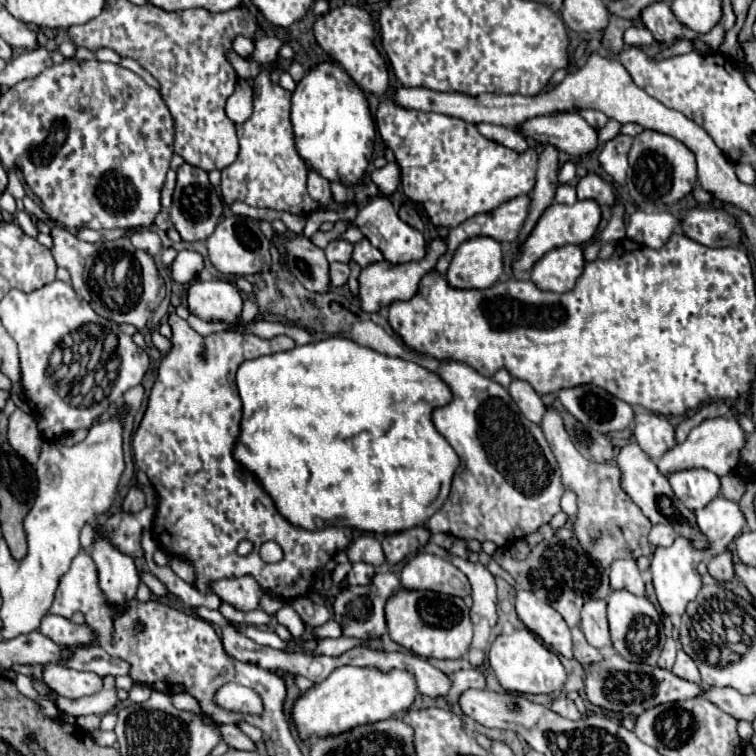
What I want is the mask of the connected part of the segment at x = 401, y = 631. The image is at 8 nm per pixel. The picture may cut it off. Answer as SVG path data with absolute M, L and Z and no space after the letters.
M396 591L386 603L386 625L392 641L420 657L458 659L466 655L472 641L472 623L464 601L434 591Z

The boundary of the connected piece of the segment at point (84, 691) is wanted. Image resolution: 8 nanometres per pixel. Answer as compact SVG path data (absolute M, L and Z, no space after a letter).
M50 663L44 667L44 683L68 699L94 695L94 693L102 691L102 687L104 687L102 677L98 677L96 673L66 669L56 663Z

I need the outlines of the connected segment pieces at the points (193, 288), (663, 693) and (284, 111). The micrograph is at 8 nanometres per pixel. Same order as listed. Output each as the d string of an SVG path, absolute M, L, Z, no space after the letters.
M196 279L186 291L186 301L190 313L206 321L238 321L242 311L240 291L228 281L202 281Z
M612 655L598 663L586 665L584 693L592 705L598 705L602 709L616 711L622 715L638 717L656 705L670 703L670 701L684 701L684 699L692 699L700 695L700 685L690 683L662 667L652 667L646 663L632 663L620 655Z
M268 63L260 65L260 73L252 81L254 113L244 125L236 125L240 151L238 151L238 159L226 169L222 169L222 199L228 205L234 201L244 201L252 207L270 207L276 211L290 211L294 215L310 215L312 211L320 209L320 203L314 201L306 189L306 163L296 151L294 131L290 123L290 91L282 89L280 83L274 83L270 79L270 69L272 67Z

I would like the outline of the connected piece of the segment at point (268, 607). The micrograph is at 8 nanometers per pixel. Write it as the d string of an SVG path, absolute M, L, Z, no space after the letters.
M268 593L262 595L262 599L260 599L260 609L262 609L262 611L266 611L266 613L272 615L272 613L276 613L280 607L282 607L282 599L276 599L276 597L268 595Z

